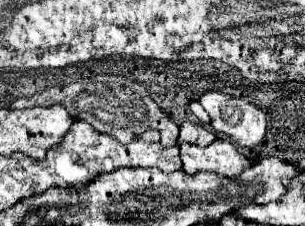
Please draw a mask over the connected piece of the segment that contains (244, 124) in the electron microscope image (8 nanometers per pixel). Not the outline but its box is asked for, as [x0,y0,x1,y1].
[199,92,265,148]

